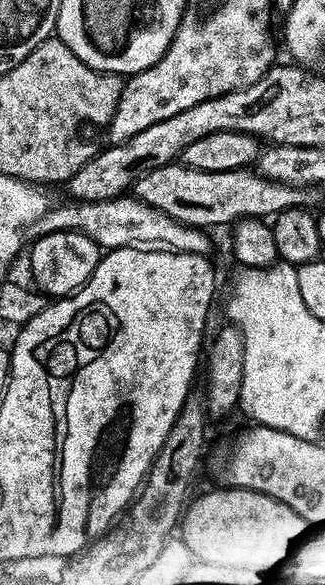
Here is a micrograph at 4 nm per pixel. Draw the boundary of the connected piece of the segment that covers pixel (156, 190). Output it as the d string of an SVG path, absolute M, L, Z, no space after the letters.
M182 163L162 165L135 180L134 196L149 207L186 225L206 230L207 225L230 226L240 217L274 218L280 209L290 209L303 197L304 190L279 185L251 167L233 171L197 171Z

